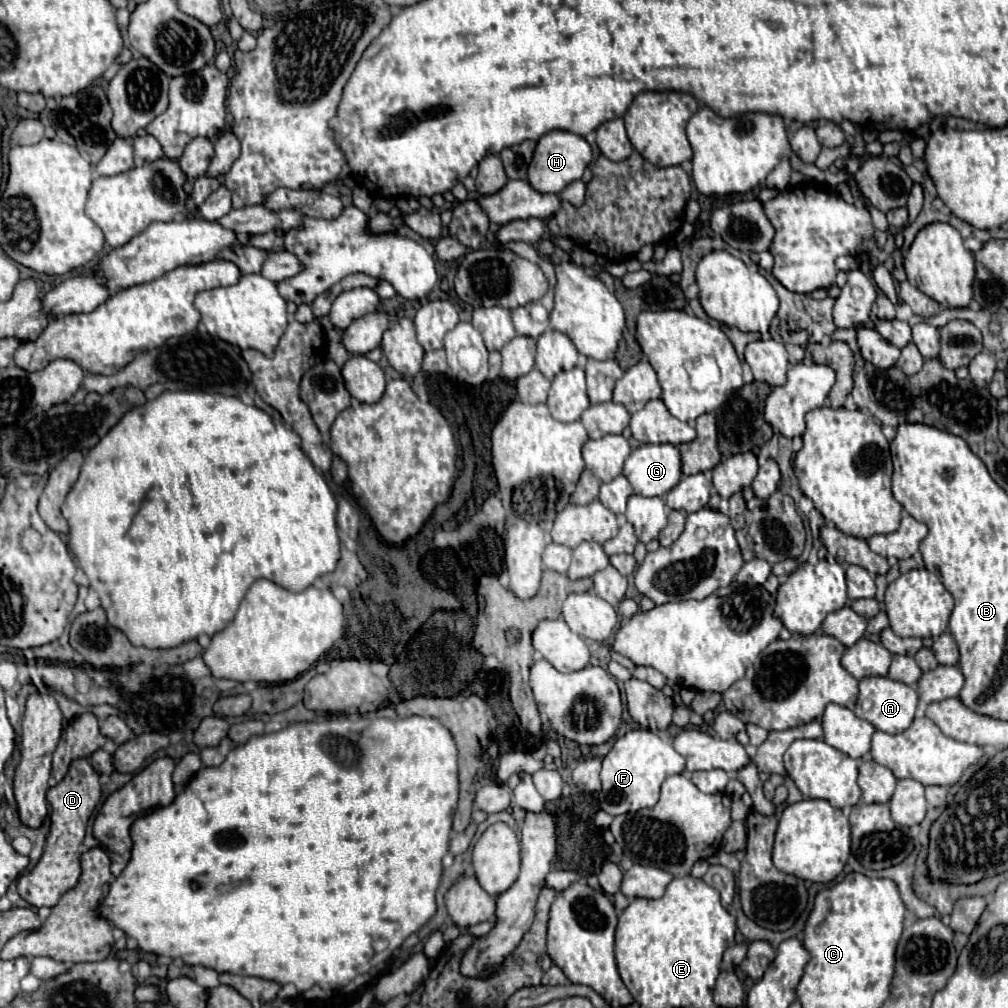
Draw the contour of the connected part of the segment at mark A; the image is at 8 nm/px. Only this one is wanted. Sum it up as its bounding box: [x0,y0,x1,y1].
[854,677,918,733]

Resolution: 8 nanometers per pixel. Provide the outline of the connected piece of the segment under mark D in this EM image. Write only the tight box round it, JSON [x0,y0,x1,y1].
[18,759,102,907]

